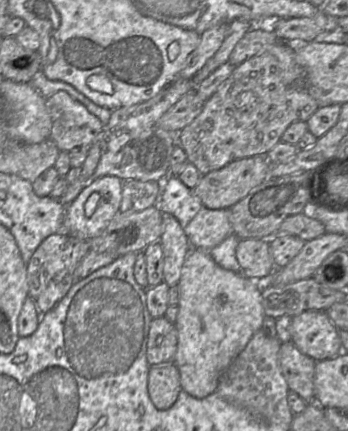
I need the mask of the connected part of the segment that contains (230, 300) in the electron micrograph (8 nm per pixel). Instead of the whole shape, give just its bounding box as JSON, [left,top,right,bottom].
[174,248,265,398]

